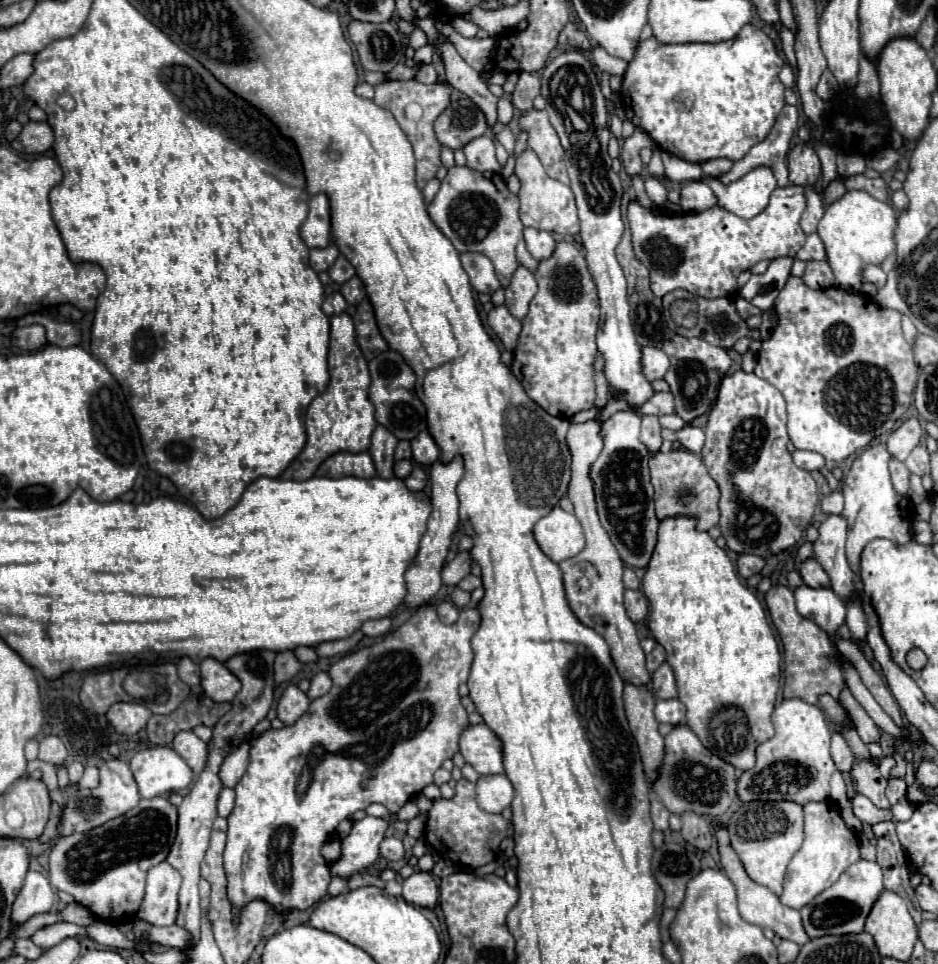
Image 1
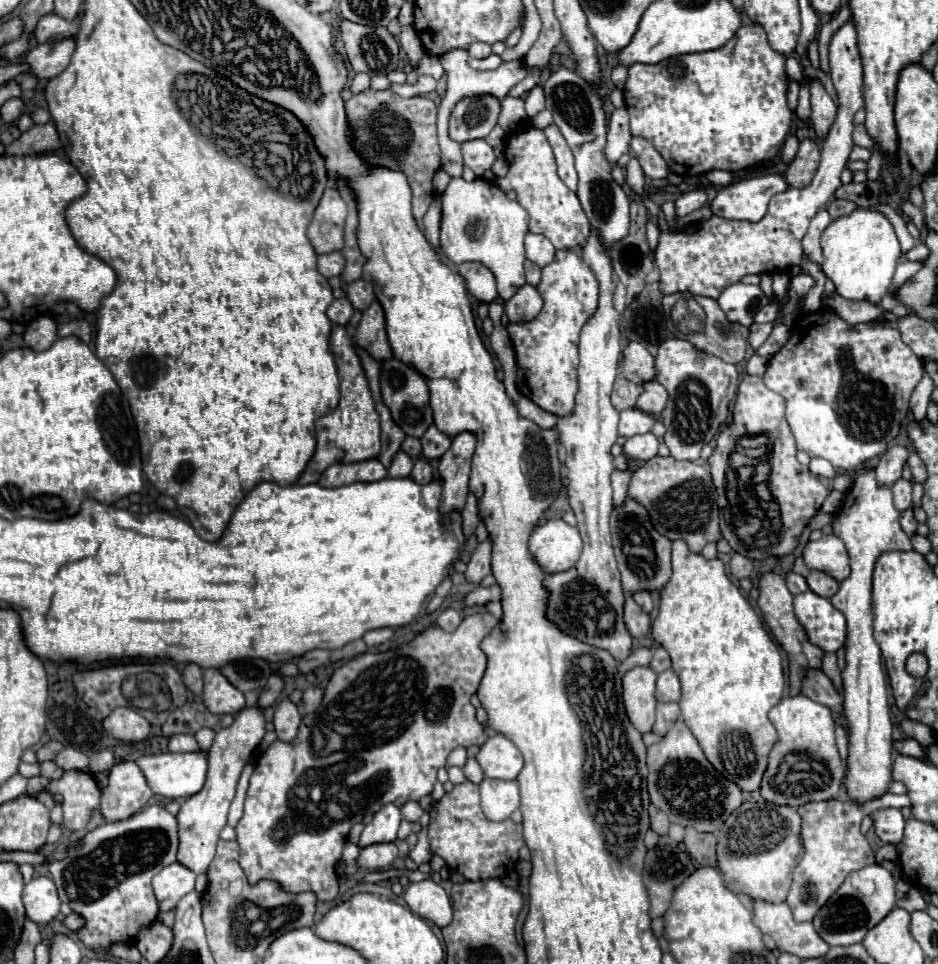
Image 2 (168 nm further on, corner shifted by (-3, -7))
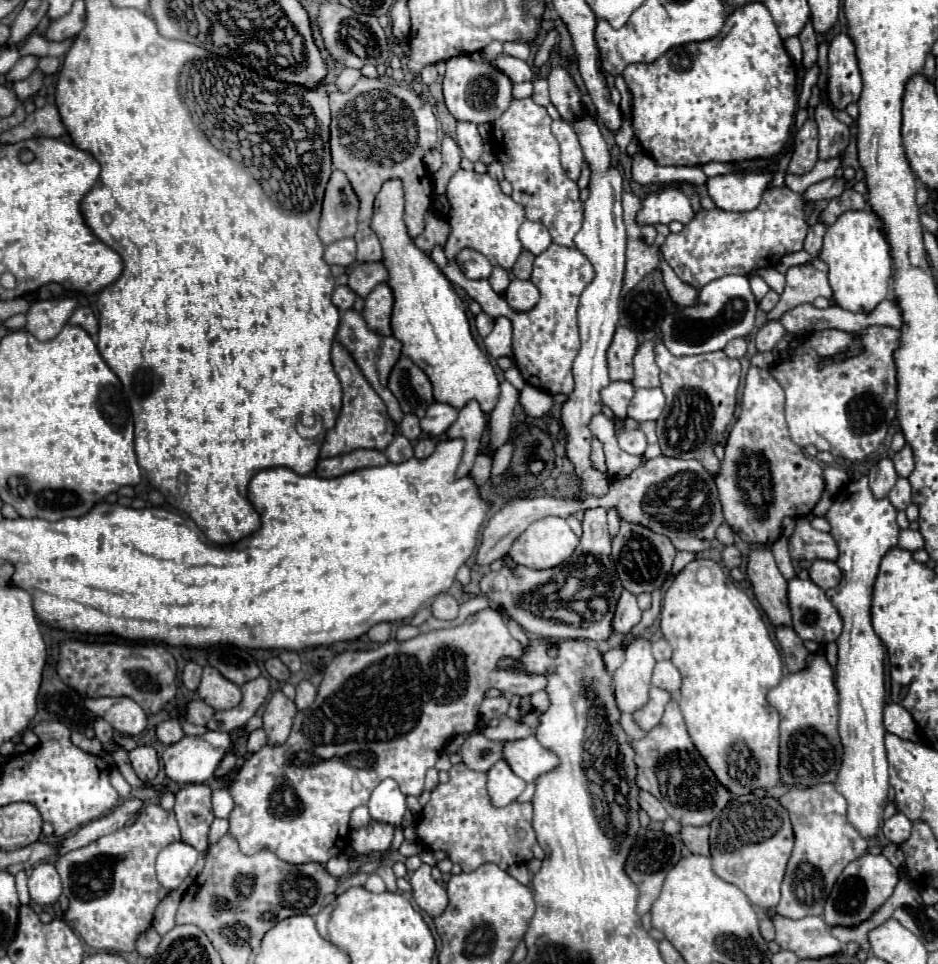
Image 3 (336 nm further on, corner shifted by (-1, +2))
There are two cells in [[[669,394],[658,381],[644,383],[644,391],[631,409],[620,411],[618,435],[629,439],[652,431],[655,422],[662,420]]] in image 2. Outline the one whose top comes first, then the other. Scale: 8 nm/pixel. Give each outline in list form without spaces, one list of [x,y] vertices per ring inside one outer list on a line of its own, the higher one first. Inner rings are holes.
[[[649,381],[644,383],[644,391],[637,399],[634,408],[639,411],[647,412],[647,415],[653,415],[658,420],[662,420],[662,413],[667,406],[669,394],[663,385],[658,381]]]
[[[632,407],[620,411],[620,419],[618,423],[618,435],[629,439],[635,435],[641,435],[652,431],[655,422],[658,419],[653,415],[647,415],[647,412],[639,411],[639,408]]]

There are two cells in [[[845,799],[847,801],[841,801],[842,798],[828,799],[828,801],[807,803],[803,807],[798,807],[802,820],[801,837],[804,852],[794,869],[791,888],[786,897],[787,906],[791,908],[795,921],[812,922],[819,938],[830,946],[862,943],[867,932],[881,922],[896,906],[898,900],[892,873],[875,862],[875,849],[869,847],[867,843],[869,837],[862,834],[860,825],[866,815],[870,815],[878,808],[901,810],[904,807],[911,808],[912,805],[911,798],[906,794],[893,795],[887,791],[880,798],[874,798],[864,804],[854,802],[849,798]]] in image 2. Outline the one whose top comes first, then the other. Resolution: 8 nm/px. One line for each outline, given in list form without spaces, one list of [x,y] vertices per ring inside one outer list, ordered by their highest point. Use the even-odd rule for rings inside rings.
[[[887,791],[880,798],[874,798],[864,804],[845,799],[847,801],[841,801],[842,798],[828,799],[798,807],[802,820],[801,837],[804,852],[794,869],[791,888],[786,897],[787,906],[791,908],[792,917],[797,922],[812,922],[819,909],[841,887],[847,875],[876,861],[875,849],[871,849],[867,843],[869,837],[863,835],[860,830],[865,816],[878,808],[901,810],[904,807],[911,808],[912,805],[911,798],[906,794],[893,795]]]
[[[877,862],[847,875],[843,884],[812,920],[819,938],[830,946],[849,946],[862,943],[865,935],[889,914],[897,903],[892,873]]]

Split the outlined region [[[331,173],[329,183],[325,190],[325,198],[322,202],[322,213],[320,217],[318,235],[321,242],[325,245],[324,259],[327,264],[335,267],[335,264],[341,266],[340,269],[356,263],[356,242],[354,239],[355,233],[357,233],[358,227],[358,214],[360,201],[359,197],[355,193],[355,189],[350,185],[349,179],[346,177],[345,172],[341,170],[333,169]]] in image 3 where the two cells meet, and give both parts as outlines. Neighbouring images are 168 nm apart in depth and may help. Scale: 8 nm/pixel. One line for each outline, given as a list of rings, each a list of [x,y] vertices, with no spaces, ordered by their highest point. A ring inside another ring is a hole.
[[[333,169],[322,202],[318,235],[324,245],[357,233],[360,201],[345,172]]]
[[[354,237],[343,238],[332,244],[325,245],[324,259],[332,267],[339,264],[340,269],[356,263],[356,242]]]

